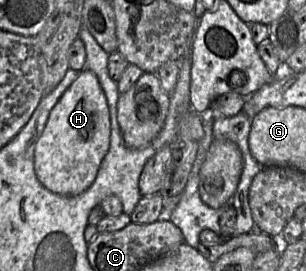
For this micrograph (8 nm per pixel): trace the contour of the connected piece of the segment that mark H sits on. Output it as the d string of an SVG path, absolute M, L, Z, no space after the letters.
M83 69L52 108L37 141L34 170L39 182L61 196L76 196L95 181L110 146L111 122L107 98L96 75Z

